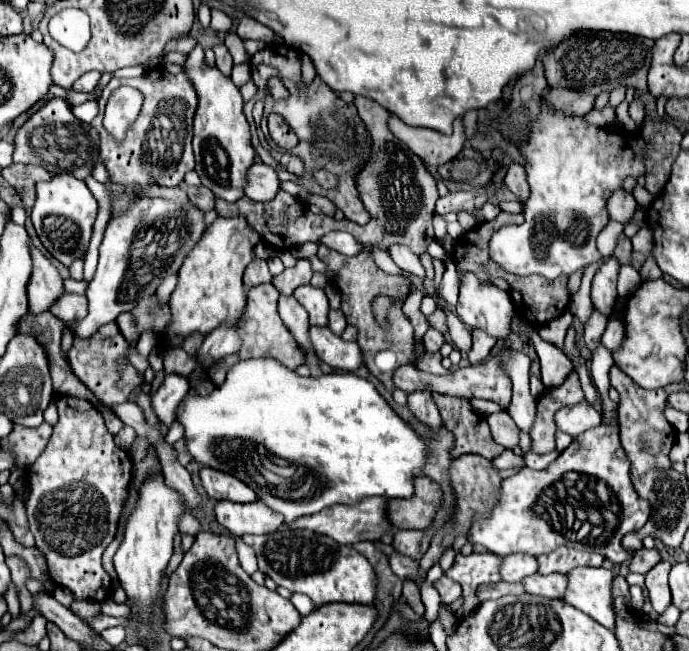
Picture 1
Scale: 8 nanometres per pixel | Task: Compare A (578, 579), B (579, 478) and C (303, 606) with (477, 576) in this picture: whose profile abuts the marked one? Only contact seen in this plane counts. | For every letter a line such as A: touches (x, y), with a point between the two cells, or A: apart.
A: apart
B: touches (495, 554)
C: apart

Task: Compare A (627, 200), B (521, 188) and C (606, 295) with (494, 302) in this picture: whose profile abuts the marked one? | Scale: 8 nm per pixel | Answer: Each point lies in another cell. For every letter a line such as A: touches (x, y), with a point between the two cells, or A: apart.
A: apart
B: apart
C: apart

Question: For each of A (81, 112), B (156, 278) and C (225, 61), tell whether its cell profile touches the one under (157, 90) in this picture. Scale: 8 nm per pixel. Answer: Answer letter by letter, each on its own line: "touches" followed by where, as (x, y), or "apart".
A: touches (98, 111)
B: touches (127, 207)
C: apart

